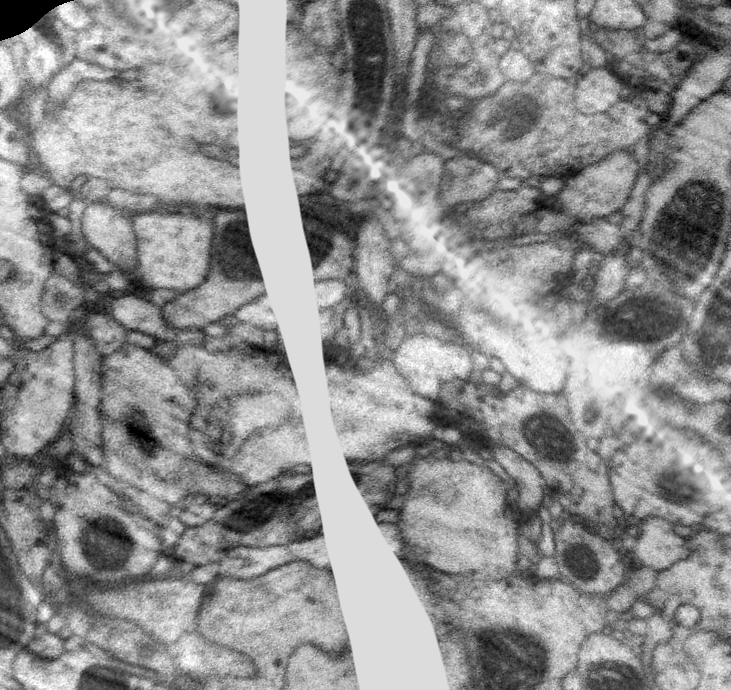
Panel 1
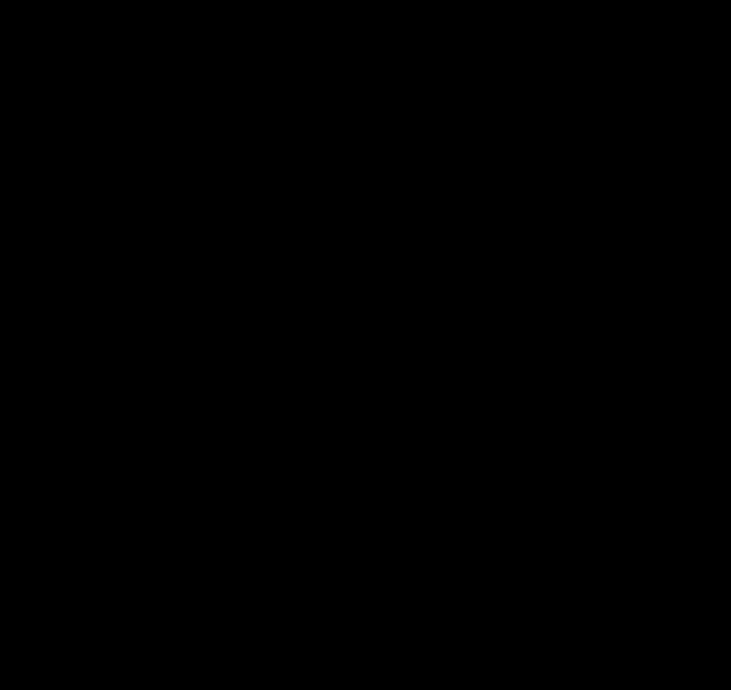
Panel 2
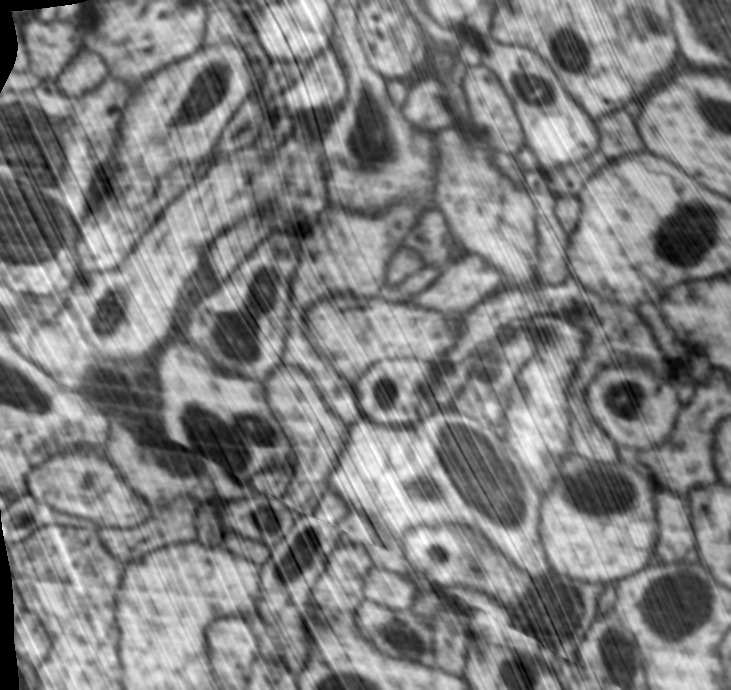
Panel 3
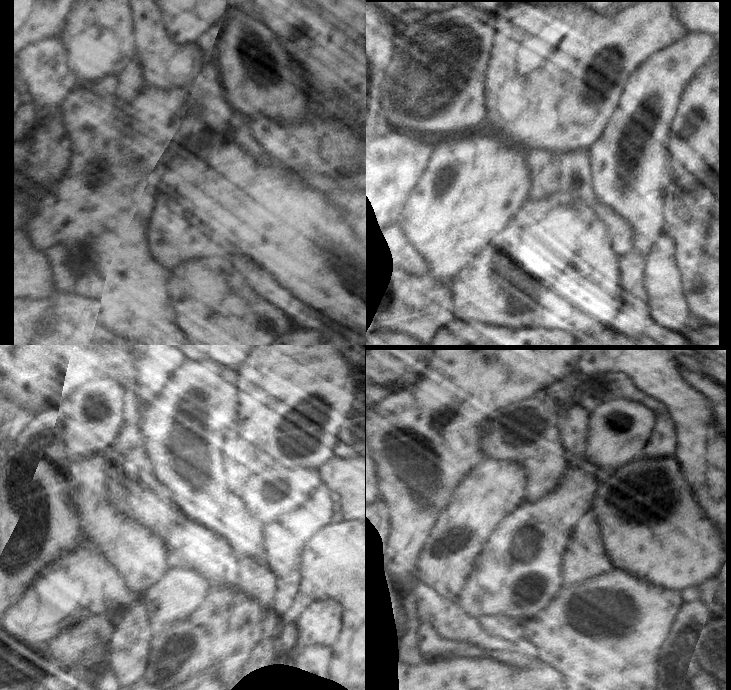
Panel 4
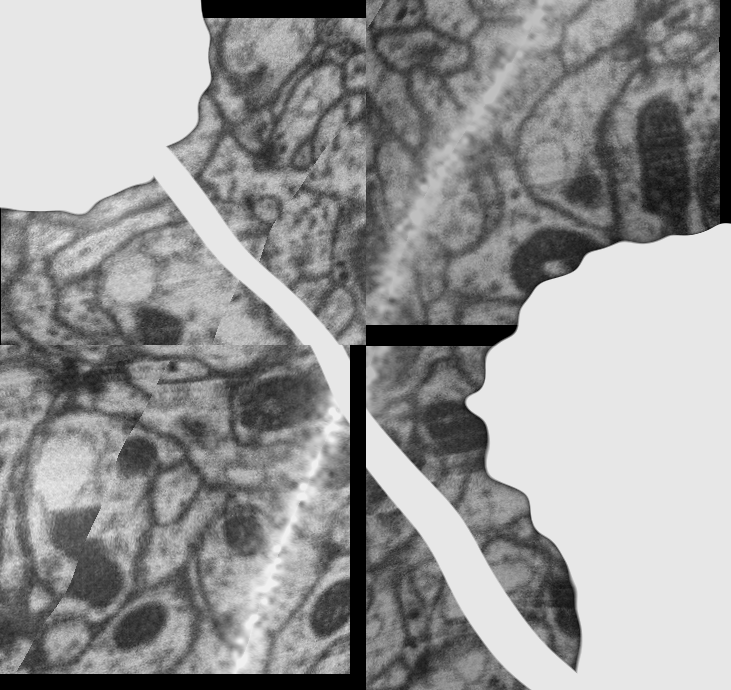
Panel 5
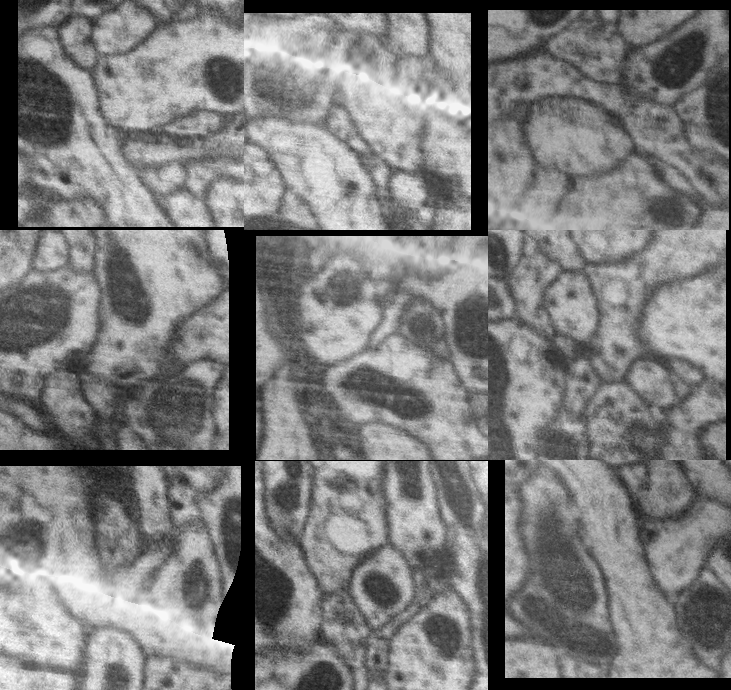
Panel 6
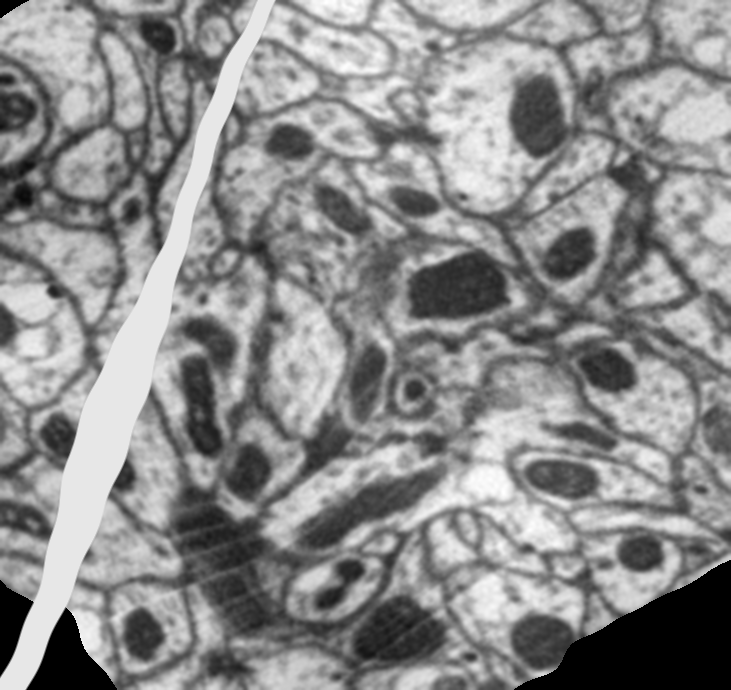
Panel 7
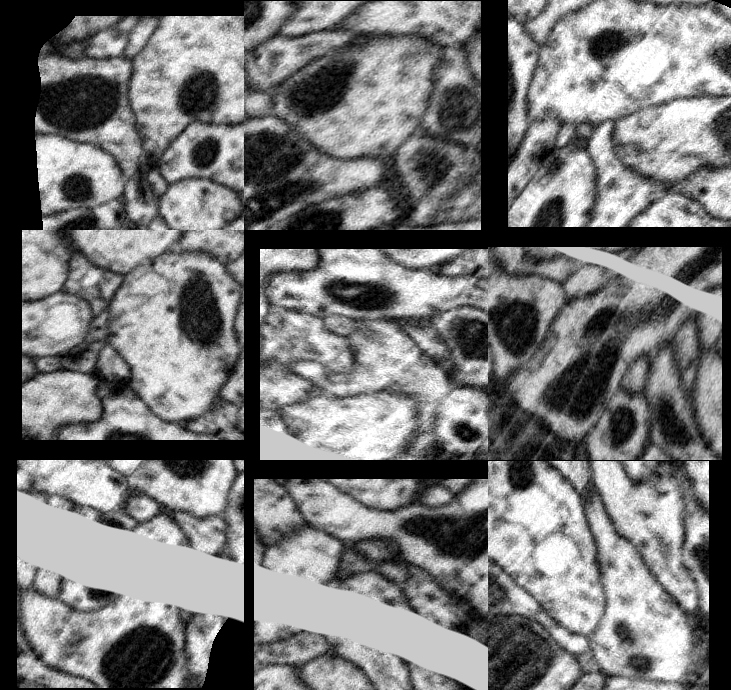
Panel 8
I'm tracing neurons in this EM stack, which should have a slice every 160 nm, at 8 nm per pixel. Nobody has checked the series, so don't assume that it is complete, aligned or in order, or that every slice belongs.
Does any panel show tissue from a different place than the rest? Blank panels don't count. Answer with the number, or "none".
1

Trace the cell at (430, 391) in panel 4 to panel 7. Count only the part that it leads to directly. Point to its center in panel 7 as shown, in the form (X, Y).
(675, 114)

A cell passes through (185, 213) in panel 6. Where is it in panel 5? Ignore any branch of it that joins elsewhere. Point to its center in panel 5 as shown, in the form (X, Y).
(171, 491)

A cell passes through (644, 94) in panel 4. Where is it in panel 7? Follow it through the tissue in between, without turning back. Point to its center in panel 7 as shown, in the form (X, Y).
(341, 53)

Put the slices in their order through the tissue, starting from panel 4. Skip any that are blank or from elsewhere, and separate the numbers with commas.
4, 3, 8, 7, 5, 6

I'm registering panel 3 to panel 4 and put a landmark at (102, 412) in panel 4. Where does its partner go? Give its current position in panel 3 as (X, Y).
(381, 392)

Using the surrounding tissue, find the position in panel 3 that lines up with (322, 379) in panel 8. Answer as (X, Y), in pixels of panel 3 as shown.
(376, 280)

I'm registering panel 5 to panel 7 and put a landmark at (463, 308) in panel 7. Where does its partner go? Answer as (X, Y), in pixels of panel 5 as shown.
(296, 427)

